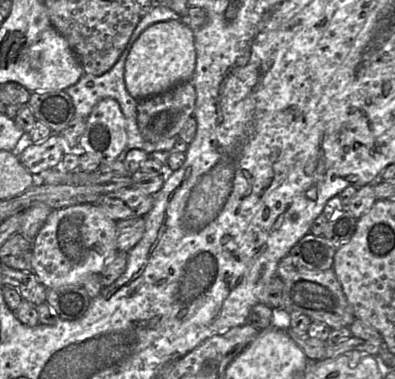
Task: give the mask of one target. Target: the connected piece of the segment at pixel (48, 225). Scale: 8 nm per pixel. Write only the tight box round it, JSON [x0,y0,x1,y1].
[33,204,117,289]

